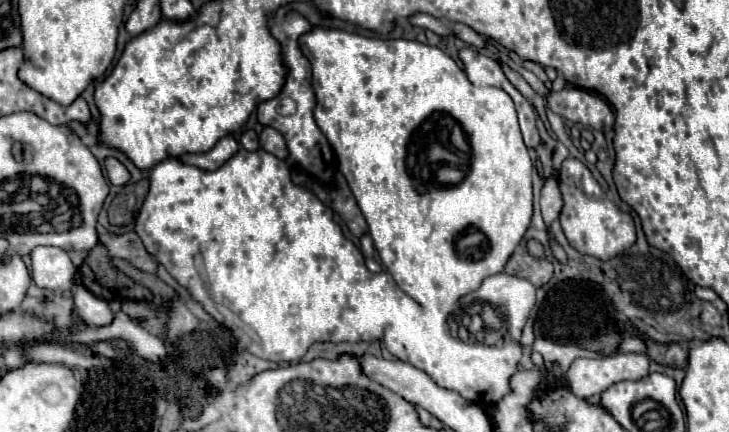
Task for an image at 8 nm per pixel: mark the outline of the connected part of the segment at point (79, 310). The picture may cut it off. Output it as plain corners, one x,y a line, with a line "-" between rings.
81,284
77,286
77,292
75,292
73,314
85,326
97,326
97,328
101,328
101,326
109,326
113,322
113,312
111,312
109,304
105,300
97,298
95,294
91,294

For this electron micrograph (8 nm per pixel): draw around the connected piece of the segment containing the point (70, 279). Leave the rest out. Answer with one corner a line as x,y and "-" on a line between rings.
39,246
31,252
33,282
51,292
59,292
61,296
71,296
75,280
75,266
65,250
51,248
51,246

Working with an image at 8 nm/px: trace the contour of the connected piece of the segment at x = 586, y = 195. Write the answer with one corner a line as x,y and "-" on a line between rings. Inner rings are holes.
577,158
563,160
557,180
563,196
563,210
559,222
569,244
577,252
589,254
599,260
611,260
619,252
635,244
637,232
631,214
621,212
621,208
605,196
603,188
595,182
595,178
591,176
589,168
583,162
579,162

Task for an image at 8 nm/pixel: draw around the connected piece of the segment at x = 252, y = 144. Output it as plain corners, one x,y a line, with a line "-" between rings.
253,130
243,132
239,142
241,142
241,146
243,146
245,150
259,150
259,140
257,140
257,134
255,134

